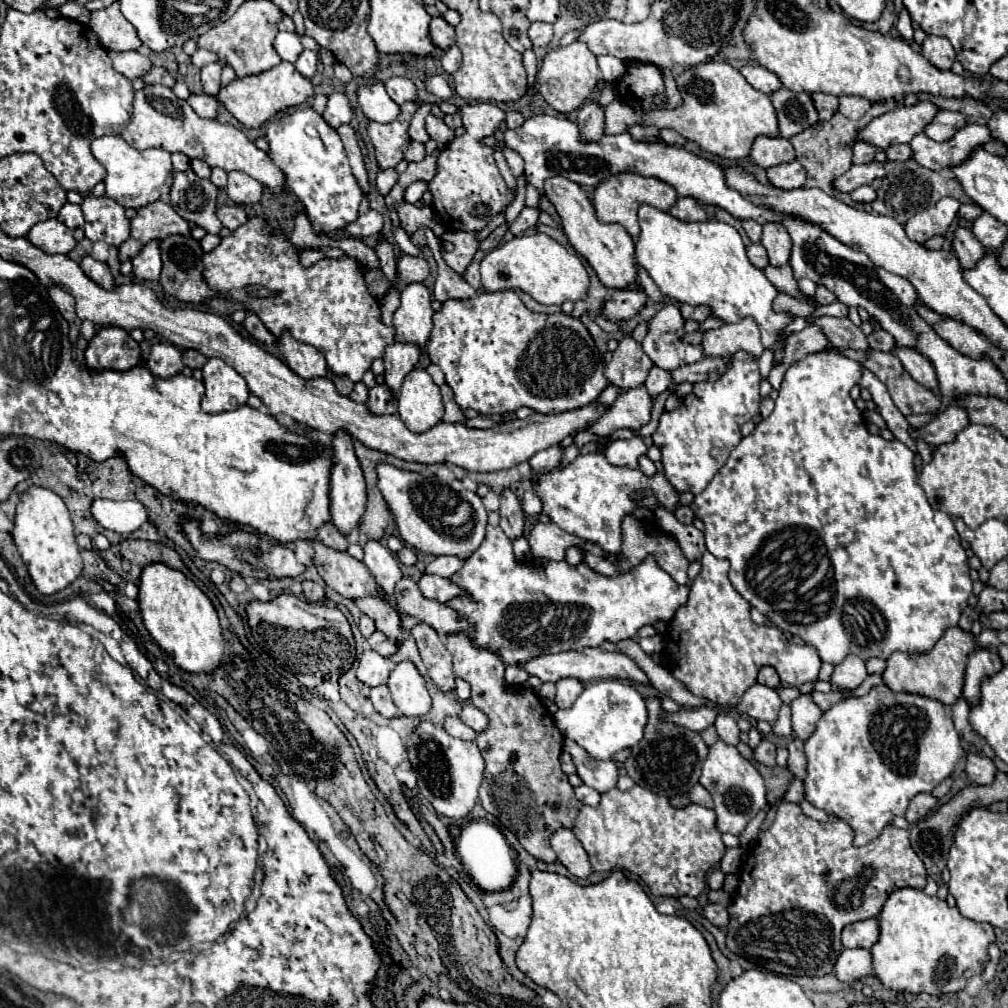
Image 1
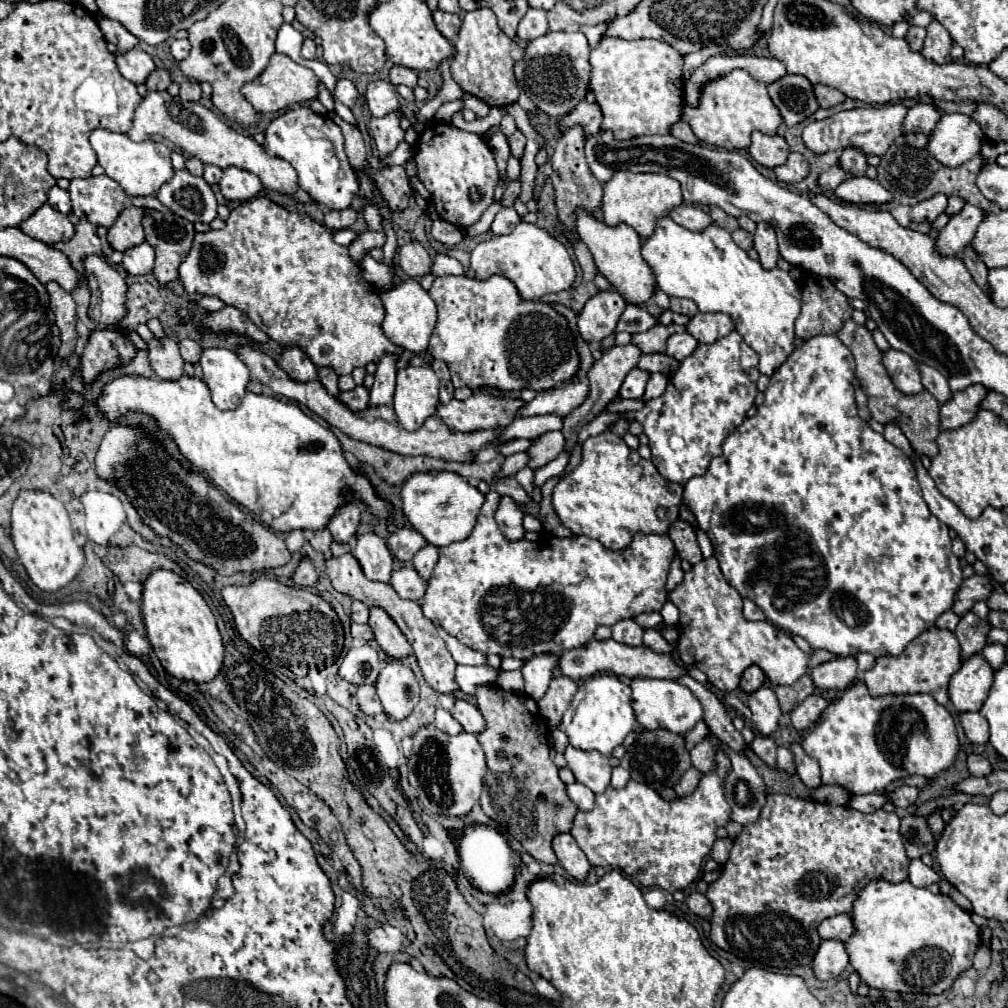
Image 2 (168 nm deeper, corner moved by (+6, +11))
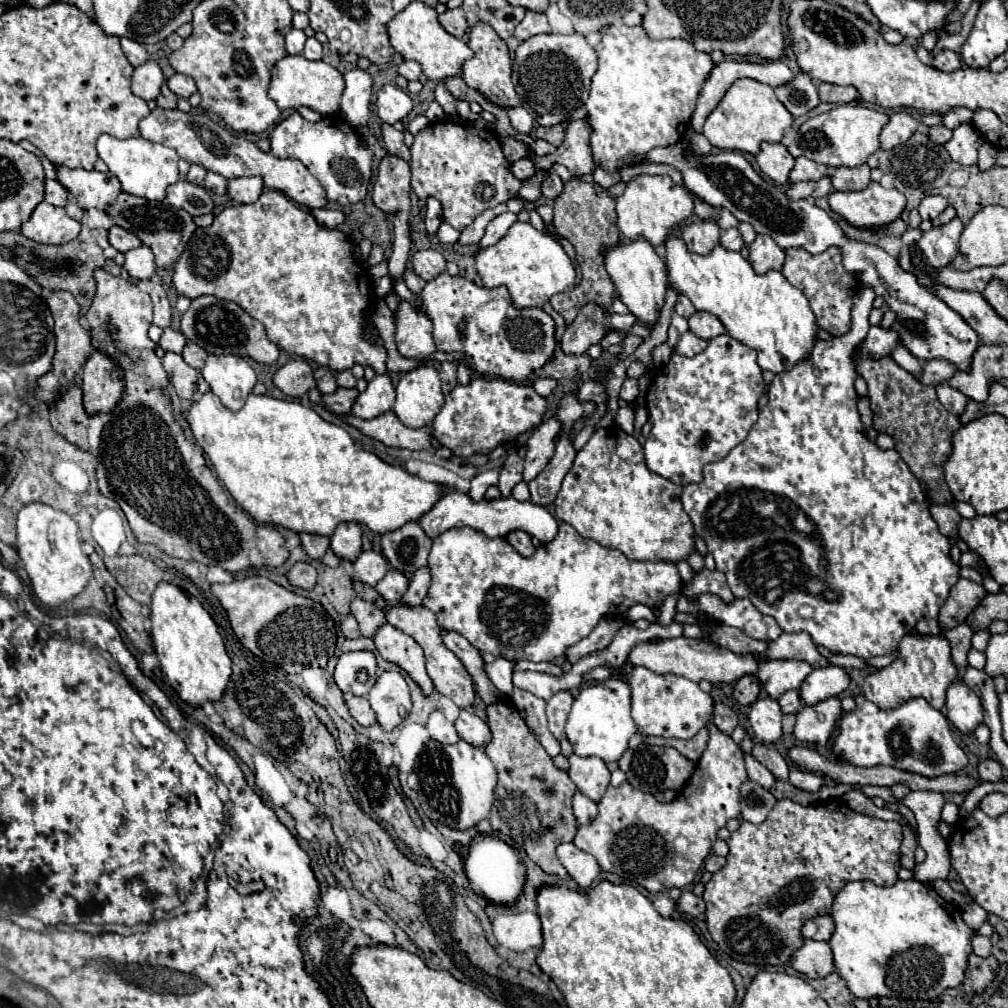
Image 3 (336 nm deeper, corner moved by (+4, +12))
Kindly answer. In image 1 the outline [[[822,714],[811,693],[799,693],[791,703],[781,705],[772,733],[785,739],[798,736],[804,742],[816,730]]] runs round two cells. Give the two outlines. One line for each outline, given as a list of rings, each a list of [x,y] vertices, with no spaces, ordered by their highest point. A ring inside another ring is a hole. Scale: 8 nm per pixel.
[[[799,693],[791,703],[791,727],[794,736],[808,740],[816,730],[816,722],[820,719],[823,711],[816,705],[811,693]]]
[[[789,704],[781,705],[778,720],[773,724],[772,733],[782,736],[785,739],[794,737],[791,727],[791,708]]]

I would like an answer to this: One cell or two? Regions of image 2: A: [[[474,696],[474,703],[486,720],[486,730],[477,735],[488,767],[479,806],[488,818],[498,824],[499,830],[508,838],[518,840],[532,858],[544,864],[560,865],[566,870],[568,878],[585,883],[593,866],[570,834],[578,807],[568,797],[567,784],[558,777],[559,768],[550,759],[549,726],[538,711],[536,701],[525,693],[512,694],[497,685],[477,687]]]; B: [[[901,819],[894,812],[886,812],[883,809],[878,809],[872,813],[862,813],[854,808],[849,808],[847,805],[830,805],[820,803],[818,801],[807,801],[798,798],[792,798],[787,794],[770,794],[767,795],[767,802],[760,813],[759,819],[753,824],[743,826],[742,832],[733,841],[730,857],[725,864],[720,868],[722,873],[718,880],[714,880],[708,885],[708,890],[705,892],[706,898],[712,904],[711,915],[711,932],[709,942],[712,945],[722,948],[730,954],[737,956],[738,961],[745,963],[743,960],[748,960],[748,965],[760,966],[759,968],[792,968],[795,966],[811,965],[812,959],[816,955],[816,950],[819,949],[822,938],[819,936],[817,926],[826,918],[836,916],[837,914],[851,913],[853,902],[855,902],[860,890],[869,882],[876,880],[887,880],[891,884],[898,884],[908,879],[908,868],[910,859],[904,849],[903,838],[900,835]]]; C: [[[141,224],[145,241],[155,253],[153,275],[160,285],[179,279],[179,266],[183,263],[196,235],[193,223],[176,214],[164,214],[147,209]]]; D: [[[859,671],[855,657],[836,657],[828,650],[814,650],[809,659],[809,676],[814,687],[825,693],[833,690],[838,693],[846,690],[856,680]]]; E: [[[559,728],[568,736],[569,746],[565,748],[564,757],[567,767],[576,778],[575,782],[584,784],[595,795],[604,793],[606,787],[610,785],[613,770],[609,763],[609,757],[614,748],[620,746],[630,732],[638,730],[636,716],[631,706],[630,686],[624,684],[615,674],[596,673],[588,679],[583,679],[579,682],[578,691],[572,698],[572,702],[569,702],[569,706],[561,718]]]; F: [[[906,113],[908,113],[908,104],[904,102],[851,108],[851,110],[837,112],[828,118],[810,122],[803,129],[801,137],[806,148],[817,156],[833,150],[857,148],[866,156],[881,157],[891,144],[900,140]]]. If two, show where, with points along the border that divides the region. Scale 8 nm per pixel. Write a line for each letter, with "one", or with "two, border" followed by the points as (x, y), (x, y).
A: two, border (569, 833), (558, 833), (551, 842), (553, 852), (559, 864)
B: one
C: one
D: two, border (837, 657), (823, 662), (809, 669)
E: two, border (569, 745), (571, 744), (578, 749), (596, 750), (608, 757)
F: one

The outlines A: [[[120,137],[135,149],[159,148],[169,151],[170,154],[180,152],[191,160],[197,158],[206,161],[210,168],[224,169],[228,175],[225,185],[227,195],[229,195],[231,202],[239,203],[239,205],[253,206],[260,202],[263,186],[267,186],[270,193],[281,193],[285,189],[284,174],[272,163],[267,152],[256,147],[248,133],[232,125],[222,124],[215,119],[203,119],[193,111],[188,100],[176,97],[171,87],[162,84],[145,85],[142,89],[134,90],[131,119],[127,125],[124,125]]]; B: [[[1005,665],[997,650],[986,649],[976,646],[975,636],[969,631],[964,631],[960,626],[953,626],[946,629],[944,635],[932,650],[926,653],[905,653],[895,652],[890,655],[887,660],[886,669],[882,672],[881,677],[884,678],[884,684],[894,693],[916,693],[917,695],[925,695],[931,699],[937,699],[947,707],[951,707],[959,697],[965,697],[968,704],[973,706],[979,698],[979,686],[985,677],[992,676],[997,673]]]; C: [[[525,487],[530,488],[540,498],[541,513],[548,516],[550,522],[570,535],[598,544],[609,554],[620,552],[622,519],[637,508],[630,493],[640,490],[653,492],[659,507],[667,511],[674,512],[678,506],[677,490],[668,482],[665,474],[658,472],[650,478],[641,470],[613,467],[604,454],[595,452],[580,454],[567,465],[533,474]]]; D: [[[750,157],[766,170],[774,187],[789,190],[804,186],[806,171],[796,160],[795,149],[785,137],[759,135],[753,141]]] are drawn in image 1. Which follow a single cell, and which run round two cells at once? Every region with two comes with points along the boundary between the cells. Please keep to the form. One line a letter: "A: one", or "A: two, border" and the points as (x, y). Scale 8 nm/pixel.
A: two, border (227, 172), (230, 170), (241, 170), (256, 178), (263, 185)
B: two, border (976, 646), (967, 657), (961, 692), (962, 696)
C: one
D: two, border (795, 159), (780, 162), (765, 169)

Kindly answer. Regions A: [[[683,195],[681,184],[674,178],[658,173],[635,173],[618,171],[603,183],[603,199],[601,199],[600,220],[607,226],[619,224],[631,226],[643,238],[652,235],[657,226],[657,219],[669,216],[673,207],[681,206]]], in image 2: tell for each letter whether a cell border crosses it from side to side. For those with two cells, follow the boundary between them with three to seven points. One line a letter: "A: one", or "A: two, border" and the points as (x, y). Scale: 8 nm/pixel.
A: one

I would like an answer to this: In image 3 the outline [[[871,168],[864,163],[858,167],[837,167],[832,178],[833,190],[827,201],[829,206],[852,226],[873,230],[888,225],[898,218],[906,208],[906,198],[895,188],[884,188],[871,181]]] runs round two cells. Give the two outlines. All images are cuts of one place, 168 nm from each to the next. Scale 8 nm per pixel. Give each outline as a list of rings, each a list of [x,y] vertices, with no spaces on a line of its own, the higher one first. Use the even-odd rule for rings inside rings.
[[[864,163],[858,167],[837,167],[832,178],[833,190],[859,191],[871,182],[871,168]]]
[[[871,181],[865,189],[859,191],[832,190],[827,197],[829,206],[852,226],[873,230],[888,225],[898,218],[906,208],[906,198],[895,188],[884,188],[880,183]]]

